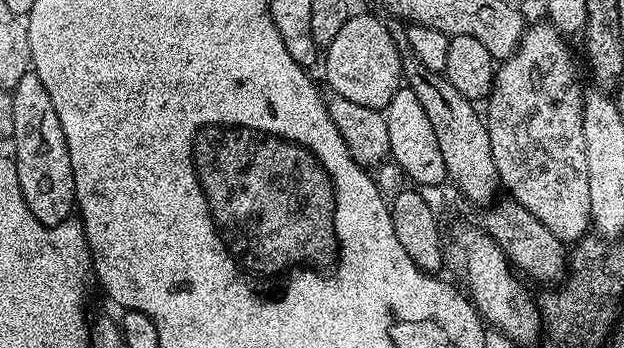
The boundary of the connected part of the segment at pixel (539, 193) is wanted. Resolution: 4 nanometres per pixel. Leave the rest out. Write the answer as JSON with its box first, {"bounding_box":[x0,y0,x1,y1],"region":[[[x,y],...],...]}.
{"bounding_box":[486,21,592,245],"region":[[[547,21],[536,23],[533,27],[531,24],[525,30],[515,53],[509,59],[503,60],[496,68],[496,80],[492,82],[492,92],[488,94],[486,100],[486,106],[488,106],[486,122],[490,133],[490,153],[494,153],[494,165],[500,178],[500,187],[508,190],[505,192],[514,201],[518,201],[518,205],[522,205],[522,209],[528,209],[530,213],[534,213],[534,217],[538,217],[538,221],[542,221],[542,225],[546,225],[546,229],[550,229],[550,233],[554,233],[554,237],[564,240],[565,244],[572,245],[589,234],[592,227],[592,214],[590,213],[590,169],[586,165],[586,137],[582,133],[586,91],[576,84],[576,59],[572,56],[571,49],[564,43],[567,43],[565,36],[561,35]]]}

